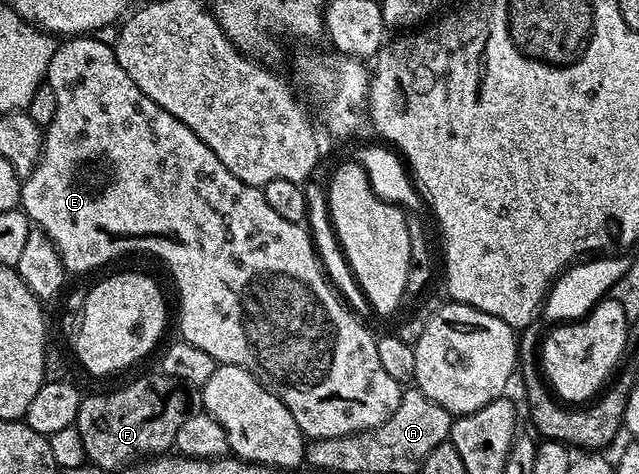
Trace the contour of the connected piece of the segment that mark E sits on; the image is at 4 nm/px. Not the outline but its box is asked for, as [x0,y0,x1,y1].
[19,36,404,439]

